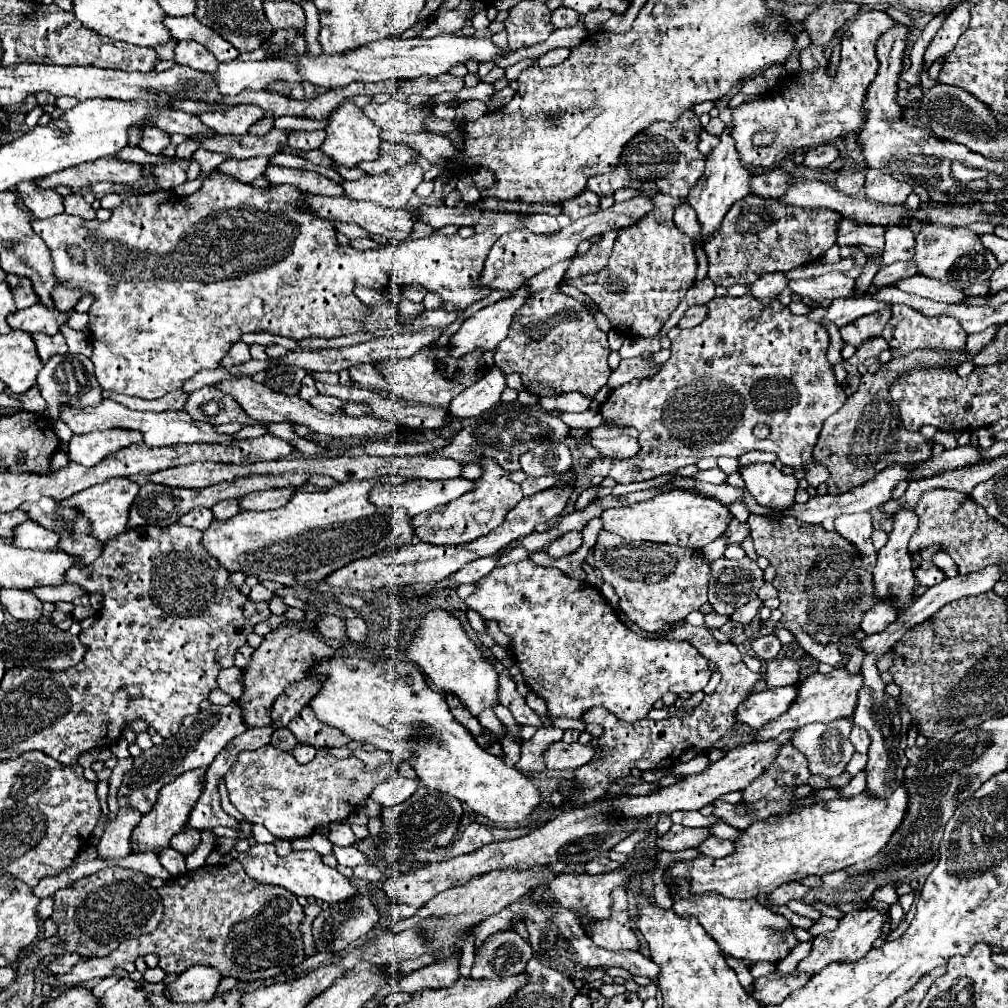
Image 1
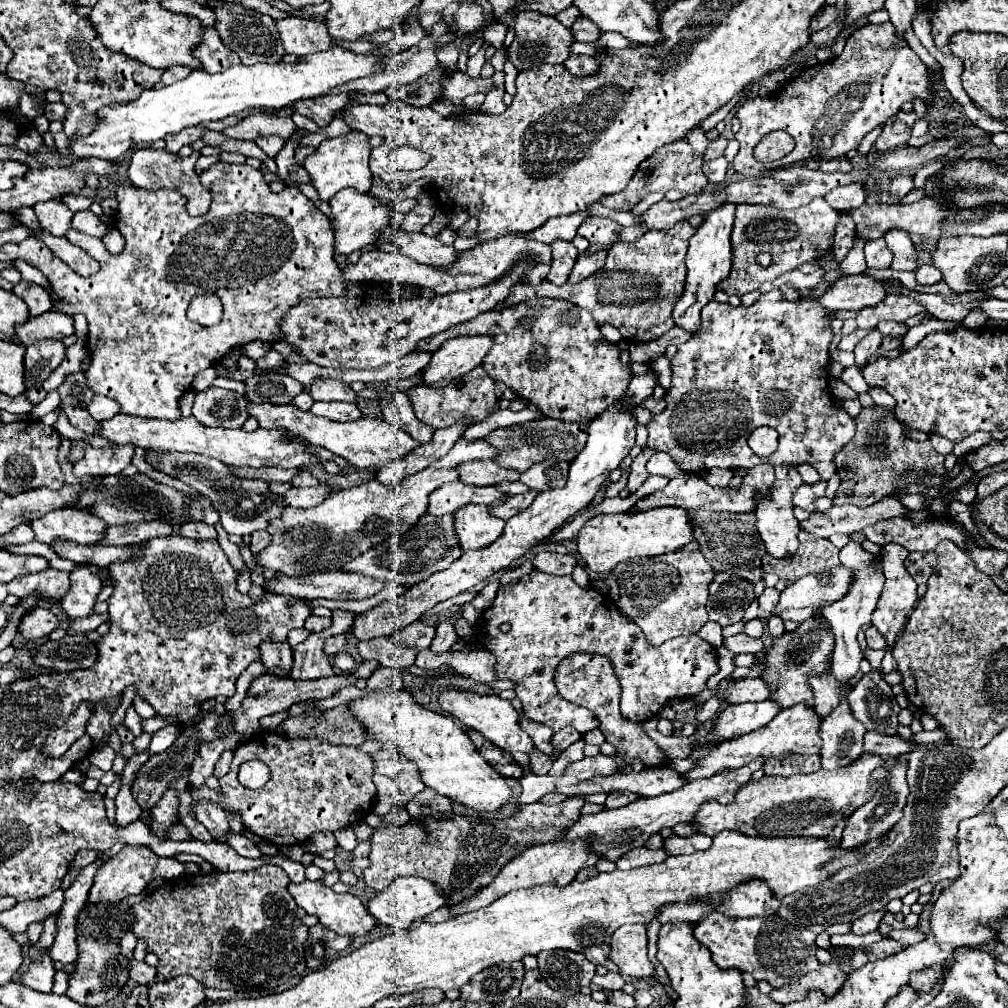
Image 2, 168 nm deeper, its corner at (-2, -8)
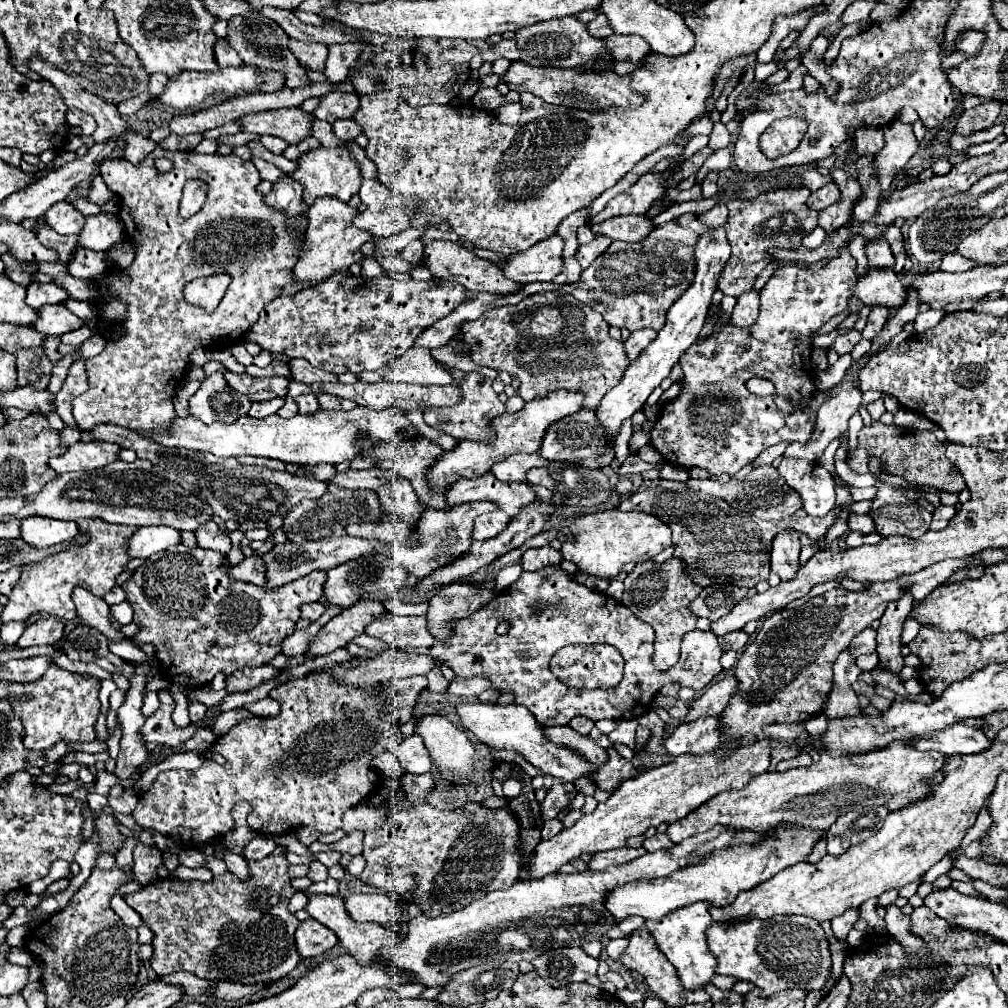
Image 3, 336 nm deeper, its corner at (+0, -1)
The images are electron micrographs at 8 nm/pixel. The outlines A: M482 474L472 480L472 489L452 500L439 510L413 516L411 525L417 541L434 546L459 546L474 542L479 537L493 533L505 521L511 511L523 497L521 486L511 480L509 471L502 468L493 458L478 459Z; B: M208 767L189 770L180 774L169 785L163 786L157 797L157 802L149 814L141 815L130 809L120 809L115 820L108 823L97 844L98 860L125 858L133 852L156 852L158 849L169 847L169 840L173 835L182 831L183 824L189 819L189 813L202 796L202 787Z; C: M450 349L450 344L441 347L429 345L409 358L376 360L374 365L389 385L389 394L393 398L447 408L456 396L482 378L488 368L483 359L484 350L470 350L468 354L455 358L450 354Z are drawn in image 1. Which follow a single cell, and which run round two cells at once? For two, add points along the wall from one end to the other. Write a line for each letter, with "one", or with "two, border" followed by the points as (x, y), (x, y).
A: one
B: two, border (142, 815), (140, 817), (141, 820), (132, 829), (129, 839), (129, 845), (133, 851)
C: one

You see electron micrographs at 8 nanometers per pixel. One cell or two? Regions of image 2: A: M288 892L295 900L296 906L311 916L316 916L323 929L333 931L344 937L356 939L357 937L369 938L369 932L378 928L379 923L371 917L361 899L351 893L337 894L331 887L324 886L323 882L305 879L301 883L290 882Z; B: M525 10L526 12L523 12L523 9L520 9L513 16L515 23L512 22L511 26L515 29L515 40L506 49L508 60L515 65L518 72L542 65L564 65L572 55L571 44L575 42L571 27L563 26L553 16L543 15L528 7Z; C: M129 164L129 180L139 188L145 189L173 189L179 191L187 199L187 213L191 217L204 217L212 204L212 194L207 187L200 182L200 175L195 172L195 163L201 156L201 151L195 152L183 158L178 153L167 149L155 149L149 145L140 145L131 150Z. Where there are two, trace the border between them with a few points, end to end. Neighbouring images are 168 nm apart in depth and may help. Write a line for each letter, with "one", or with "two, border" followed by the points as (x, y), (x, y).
A: one
B: one
C: one

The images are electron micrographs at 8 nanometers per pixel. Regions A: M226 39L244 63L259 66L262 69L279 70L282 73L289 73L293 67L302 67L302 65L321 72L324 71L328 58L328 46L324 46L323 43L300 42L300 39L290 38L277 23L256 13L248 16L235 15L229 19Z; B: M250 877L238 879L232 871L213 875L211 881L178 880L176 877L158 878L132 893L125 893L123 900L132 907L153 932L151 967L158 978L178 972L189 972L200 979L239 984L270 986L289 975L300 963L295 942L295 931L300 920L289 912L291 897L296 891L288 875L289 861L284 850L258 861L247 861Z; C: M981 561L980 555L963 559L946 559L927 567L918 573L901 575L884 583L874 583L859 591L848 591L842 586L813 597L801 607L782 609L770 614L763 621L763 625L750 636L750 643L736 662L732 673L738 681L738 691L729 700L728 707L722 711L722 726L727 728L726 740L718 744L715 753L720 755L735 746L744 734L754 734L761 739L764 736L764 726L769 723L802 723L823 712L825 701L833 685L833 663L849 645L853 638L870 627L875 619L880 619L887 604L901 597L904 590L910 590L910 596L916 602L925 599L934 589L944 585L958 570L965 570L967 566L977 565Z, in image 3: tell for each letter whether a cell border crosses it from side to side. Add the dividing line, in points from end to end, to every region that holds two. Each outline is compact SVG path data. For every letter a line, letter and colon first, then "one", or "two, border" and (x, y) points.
A: two, border (289, 37), (287, 46), (290, 52), (302, 64)
B: one
C: one

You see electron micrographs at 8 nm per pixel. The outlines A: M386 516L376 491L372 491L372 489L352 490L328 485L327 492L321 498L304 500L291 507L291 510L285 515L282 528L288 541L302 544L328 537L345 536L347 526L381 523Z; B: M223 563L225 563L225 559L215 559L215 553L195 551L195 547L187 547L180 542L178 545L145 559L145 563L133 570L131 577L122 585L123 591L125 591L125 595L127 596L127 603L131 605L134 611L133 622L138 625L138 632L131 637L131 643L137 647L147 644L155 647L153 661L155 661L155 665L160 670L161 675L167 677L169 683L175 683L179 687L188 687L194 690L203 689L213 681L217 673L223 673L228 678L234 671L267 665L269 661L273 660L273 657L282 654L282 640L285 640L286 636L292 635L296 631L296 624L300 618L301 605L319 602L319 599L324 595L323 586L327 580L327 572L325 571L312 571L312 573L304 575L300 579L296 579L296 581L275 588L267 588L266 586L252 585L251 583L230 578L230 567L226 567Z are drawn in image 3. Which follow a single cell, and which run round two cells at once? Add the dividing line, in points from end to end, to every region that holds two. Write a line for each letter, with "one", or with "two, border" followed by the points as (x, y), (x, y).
A: one
B: one

